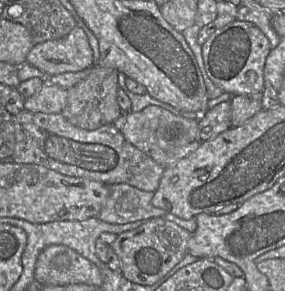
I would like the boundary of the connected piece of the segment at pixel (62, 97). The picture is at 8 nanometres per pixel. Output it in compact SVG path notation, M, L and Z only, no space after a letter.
M44 81L41 88L31 97L25 99L24 110L46 114L61 113L67 103L68 91Z

